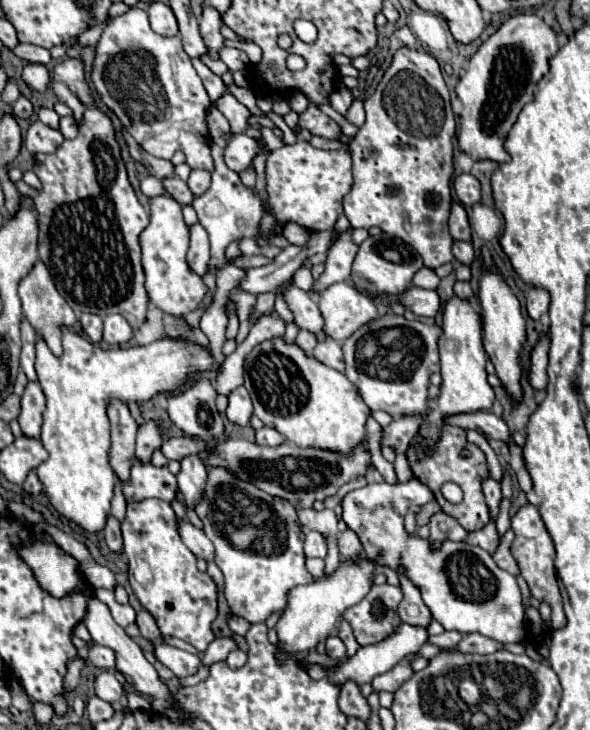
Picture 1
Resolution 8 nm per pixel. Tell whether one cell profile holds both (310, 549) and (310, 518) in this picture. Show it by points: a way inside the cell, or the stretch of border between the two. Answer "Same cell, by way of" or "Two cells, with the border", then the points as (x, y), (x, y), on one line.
Two cells, with the border (305, 531), (319, 531), (327, 537), (328, 552), (327, 557), (324, 559)

